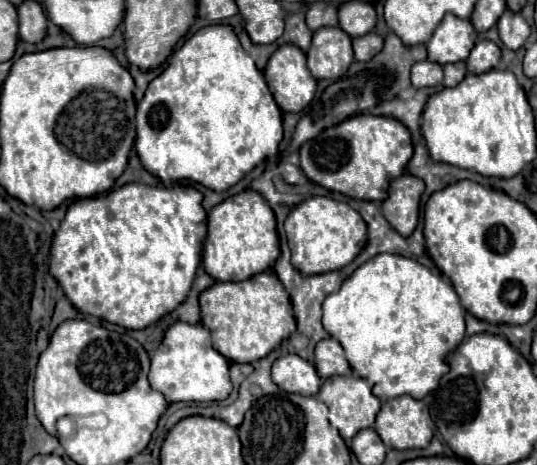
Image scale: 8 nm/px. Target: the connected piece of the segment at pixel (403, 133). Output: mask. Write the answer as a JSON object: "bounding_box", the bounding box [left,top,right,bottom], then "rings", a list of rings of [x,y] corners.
{"bounding_box":[299,114,413,202],"rings":[[[359,114],[305,142],[299,154],[309,180],[357,200],[381,202],[387,196],[389,182],[405,172],[413,156],[413,144],[409,130],[395,118]]]}

